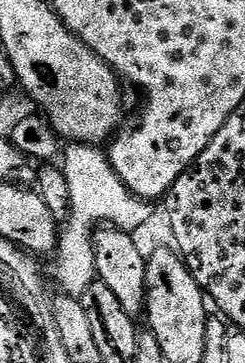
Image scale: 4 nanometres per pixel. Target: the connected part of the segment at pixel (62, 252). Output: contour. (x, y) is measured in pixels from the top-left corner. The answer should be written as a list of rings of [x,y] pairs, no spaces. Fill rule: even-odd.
[[[70,142],[65,145],[64,160],[65,156],[64,171],[70,184],[71,202],[69,217],[59,233],[56,257],[59,270],[68,276],[67,291],[80,294],[97,279],[93,243],[96,229],[107,224],[131,233],[147,221],[152,208],[147,201],[133,196],[128,186],[124,186],[101,147]]]

